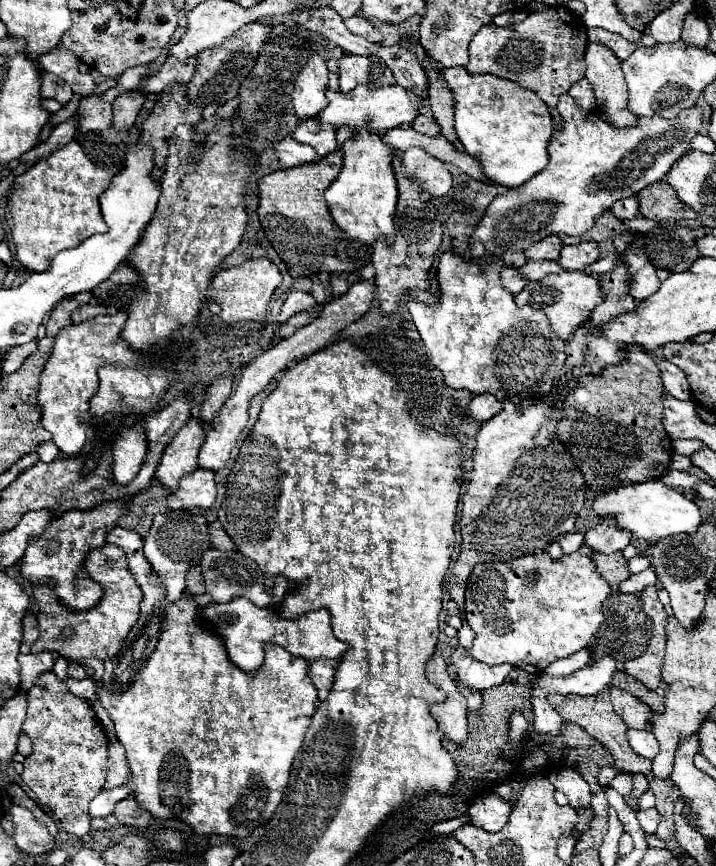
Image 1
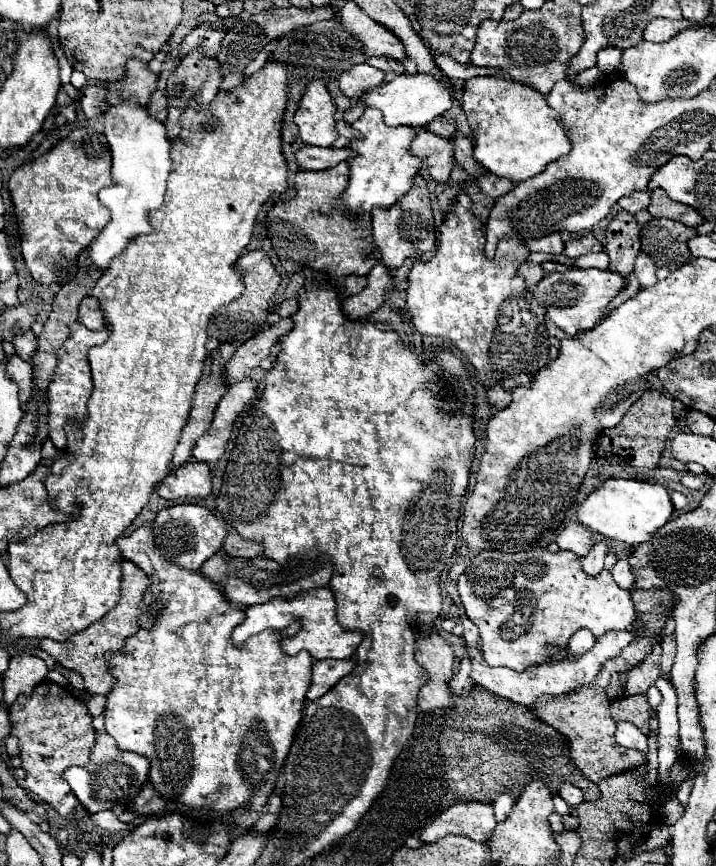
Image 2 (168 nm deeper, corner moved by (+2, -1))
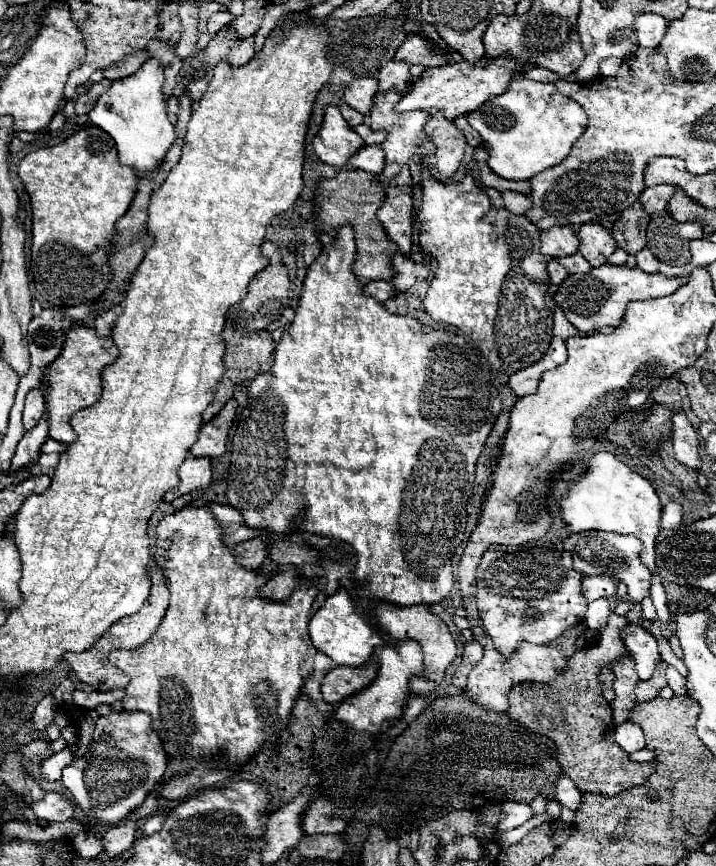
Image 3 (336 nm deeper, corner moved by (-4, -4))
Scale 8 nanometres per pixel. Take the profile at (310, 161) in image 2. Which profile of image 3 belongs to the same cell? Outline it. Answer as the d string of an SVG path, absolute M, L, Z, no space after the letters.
M371 145L371 147L361 147L357 153L353 153L347 165L353 169L363 169L377 175L379 169L383 169L383 161L385 161L385 153L381 145Z

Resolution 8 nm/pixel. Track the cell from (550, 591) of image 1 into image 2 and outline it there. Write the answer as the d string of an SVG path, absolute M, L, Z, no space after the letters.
M531 548L517 554L483 550L471 560L471 564L459 576L457 584L465 612L481 632L481 650L487 664L505 666L517 672L545 662L545 646L567 646L569 638L579 628L589 628L595 636L601 636L607 630L629 630L635 622L635 606L631 602L631 592L621 590L607 570L603 570L595 578L587 576L581 570L581 560L577 558L577 554L569 550L559 550L555 554L547 548Z

